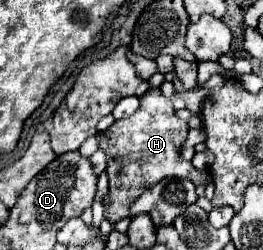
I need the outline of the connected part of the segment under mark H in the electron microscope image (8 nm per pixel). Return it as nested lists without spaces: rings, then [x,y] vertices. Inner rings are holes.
[[[149,88],[143,96],[139,96],[141,106],[135,114],[123,120],[115,120],[109,130],[99,132],[99,148],[107,154],[107,174],[109,174],[109,190],[111,190],[111,204],[105,210],[109,222],[119,222],[129,218],[129,206],[141,194],[145,186],[161,178],[189,178],[195,184],[207,184],[209,174],[199,172],[193,168],[191,162],[185,162],[181,154],[177,154],[177,146],[187,136],[187,122],[175,118],[175,110],[171,100],[159,90]]]

